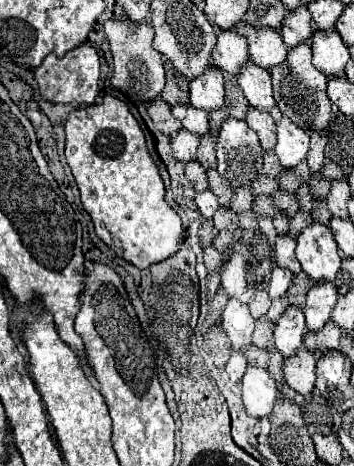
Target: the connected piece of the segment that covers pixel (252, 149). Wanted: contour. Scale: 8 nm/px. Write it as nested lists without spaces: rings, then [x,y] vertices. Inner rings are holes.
[[[228,118],[222,124],[216,146],[218,174],[224,176],[232,188],[252,184],[262,170],[262,148],[254,130],[244,120]]]

